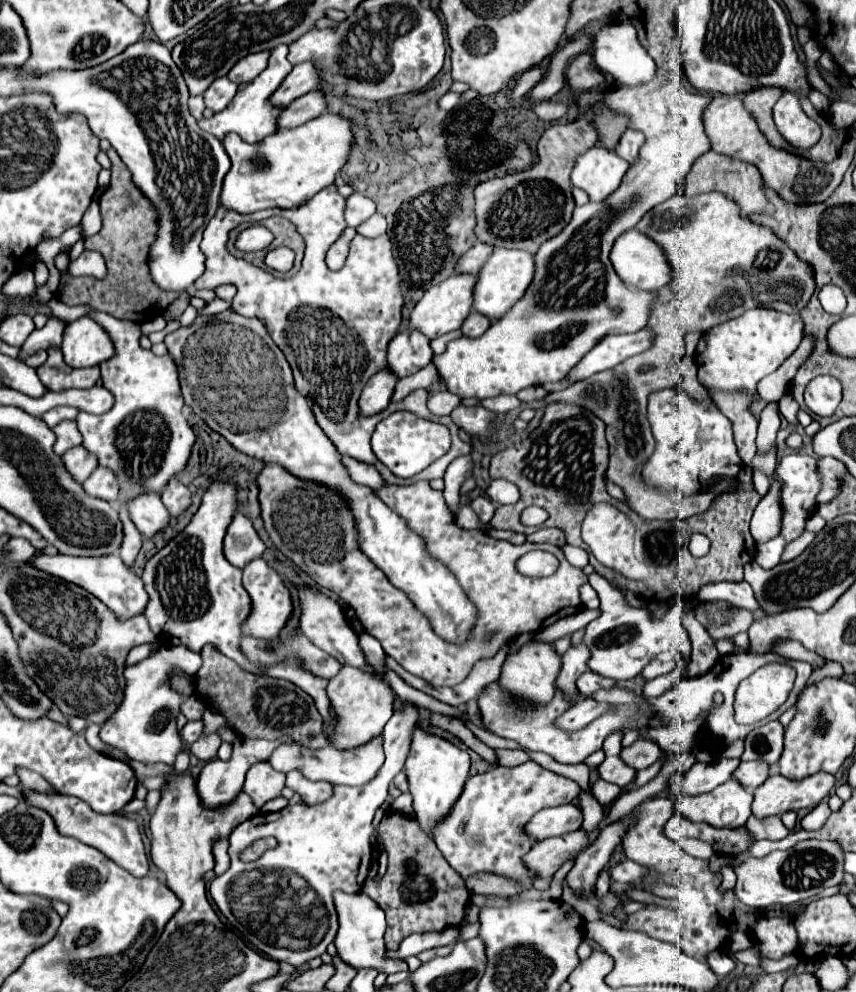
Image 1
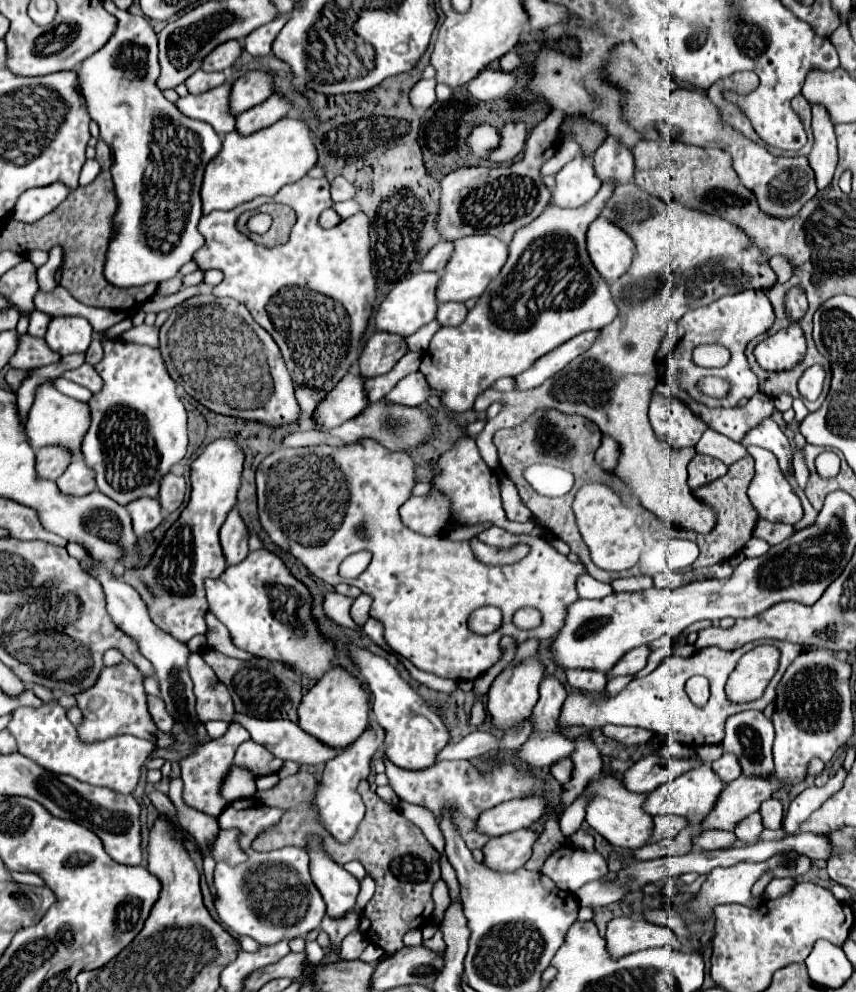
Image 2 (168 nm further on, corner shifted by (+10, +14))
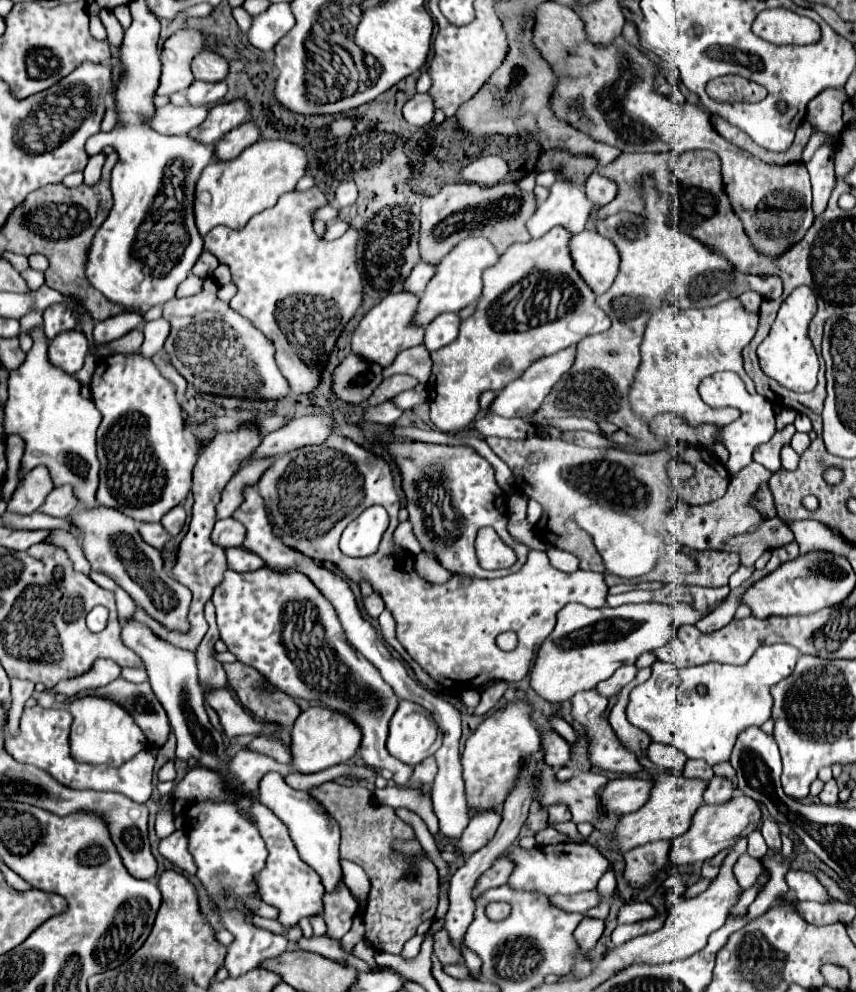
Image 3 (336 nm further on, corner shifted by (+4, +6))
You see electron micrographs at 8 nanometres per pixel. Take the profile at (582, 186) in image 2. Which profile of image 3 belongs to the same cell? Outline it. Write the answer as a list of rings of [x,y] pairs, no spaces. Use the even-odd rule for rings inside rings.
[[[559,179],[549,189],[549,199],[539,203],[535,215],[527,223],[533,239],[541,237],[555,225],[565,225],[573,233],[581,233],[593,209],[593,201],[585,195],[585,187]]]

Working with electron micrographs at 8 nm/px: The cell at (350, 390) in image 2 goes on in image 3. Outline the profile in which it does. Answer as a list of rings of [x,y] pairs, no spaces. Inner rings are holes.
[[[329,413],[293,419],[281,429],[265,435],[261,445],[255,449],[255,457],[275,457],[301,449],[305,445],[321,445],[333,433],[333,427],[335,417]]]

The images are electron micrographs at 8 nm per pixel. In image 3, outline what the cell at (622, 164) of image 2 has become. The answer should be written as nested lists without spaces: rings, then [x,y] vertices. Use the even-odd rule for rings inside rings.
[[[593,173],[587,183],[585,183],[587,195],[591,197],[591,201],[595,201],[595,205],[605,205],[611,203],[617,195],[617,183],[609,181],[609,177]]]

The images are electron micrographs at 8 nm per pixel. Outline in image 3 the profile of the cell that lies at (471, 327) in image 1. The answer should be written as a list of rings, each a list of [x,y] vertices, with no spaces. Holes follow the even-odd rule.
[[[457,313],[439,315],[425,327],[425,343],[423,345],[429,351],[437,351],[457,339],[459,327],[461,327],[461,317]]]

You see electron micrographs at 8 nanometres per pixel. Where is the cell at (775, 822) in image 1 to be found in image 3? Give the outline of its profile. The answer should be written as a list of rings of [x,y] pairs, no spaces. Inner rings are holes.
[[[755,829],[749,837],[747,837],[747,853],[751,855],[751,857],[755,857],[755,859],[763,859],[763,855],[767,853],[767,843],[765,843],[765,839],[763,839],[763,835],[761,835],[761,831],[759,829]]]

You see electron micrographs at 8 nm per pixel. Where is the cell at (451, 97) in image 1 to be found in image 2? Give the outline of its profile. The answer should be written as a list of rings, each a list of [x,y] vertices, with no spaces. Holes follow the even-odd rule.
[[[421,79],[417,85],[409,91],[409,101],[415,109],[427,109],[429,105],[436,102],[435,79]],[[425,83],[425,85],[423,85]]]

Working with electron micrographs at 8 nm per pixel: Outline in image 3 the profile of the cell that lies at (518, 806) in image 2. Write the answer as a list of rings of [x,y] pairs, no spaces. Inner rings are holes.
[[[481,811],[471,817],[471,823],[463,831],[463,837],[457,841],[459,853],[475,853],[483,845],[495,837],[497,829],[501,825],[501,815],[495,811]]]

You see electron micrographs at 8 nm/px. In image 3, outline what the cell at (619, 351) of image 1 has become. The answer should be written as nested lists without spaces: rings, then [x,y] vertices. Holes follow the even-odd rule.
[[[567,347],[551,357],[543,357],[539,361],[535,361],[525,373],[523,377],[515,379],[511,385],[507,385],[507,389],[503,389],[497,399],[491,405],[491,413],[501,415],[501,417],[523,417],[527,413],[533,413],[539,409],[539,405],[543,403],[543,399],[549,395],[551,387],[571,369],[571,365],[575,363],[575,355],[577,355],[577,347]]]

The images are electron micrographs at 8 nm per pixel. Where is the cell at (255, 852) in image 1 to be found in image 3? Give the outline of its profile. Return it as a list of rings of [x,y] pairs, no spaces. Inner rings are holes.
[[[329,781],[313,787],[309,795],[337,821],[341,829],[341,859],[361,865],[371,879],[371,893],[363,909],[365,939],[375,951],[401,953],[403,945],[417,933],[417,927],[423,921],[435,919],[439,895],[439,875],[435,865],[421,855],[405,857],[395,849],[393,843],[397,839],[413,841],[415,831],[395,815],[393,807],[375,803],[375,795],[367,787],[343,787]]]

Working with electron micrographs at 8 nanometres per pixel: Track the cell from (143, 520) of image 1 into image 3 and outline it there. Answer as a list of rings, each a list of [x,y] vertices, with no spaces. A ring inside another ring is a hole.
[[[139,523],[139,533],[145,543],[153,545],[155,549],[163,549],[163,545],[169,541],[169,533],[163,529],[161,523]]]

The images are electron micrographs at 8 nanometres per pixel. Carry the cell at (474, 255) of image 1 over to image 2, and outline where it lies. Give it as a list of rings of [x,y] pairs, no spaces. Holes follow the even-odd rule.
[[[439,241],[421,261],[421,271],[433,271],[433,273],[441,273],[443,267],[447,265],[449,257],[453,251],[453,243],[451,241]]]

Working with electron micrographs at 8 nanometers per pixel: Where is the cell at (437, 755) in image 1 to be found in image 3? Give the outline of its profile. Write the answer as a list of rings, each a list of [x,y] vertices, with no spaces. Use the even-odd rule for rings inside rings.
[[[401,699],[389,723],[387,751],[407,765],[419,765],[438,748],[439,729],[430,714],[421,705]]]

